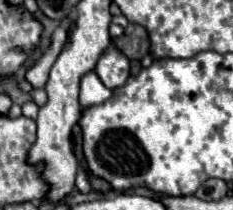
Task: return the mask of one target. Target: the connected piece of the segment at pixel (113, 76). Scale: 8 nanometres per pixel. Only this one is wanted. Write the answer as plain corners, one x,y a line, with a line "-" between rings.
111,45
99,57
95,73
99,75
99,79
103,81
105,87
109,87
109,89
121,87
129,77
129,59
117,47

